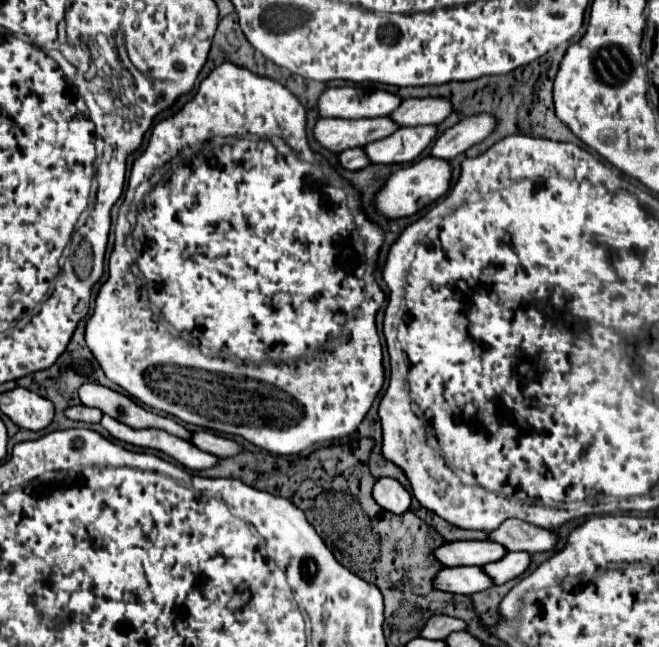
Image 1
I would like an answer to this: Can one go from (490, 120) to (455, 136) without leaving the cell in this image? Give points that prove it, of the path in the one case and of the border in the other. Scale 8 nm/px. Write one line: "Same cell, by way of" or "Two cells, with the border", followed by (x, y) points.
Same cell, by way of (472, 133)

